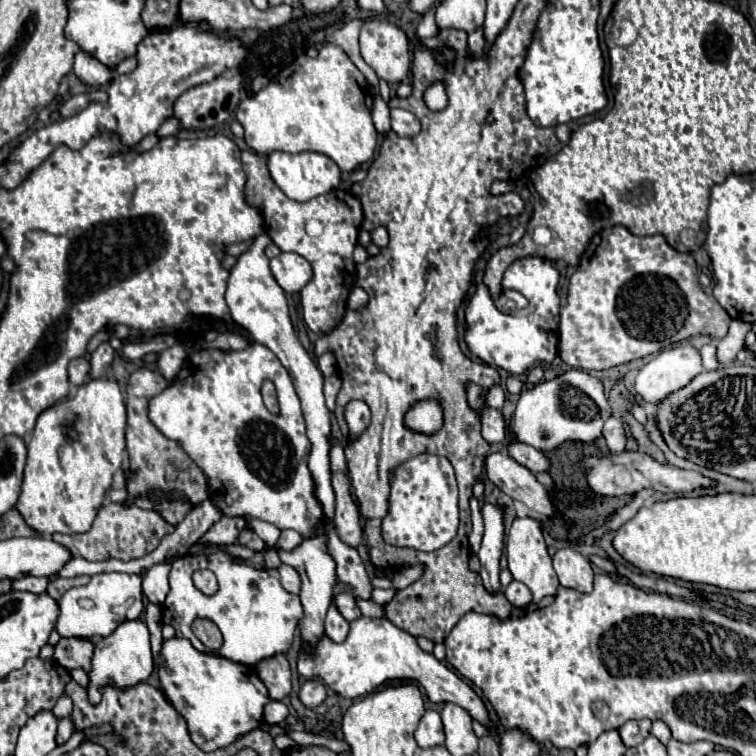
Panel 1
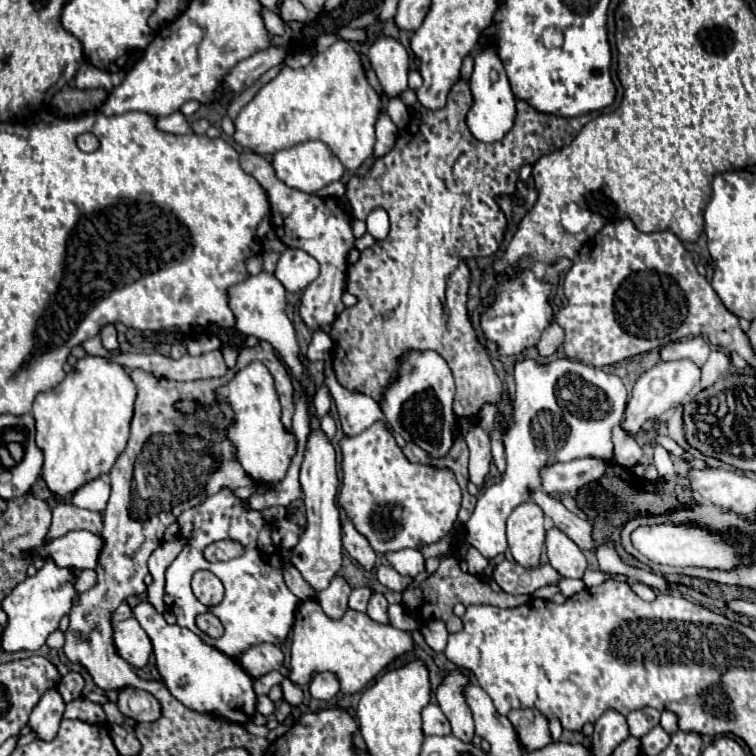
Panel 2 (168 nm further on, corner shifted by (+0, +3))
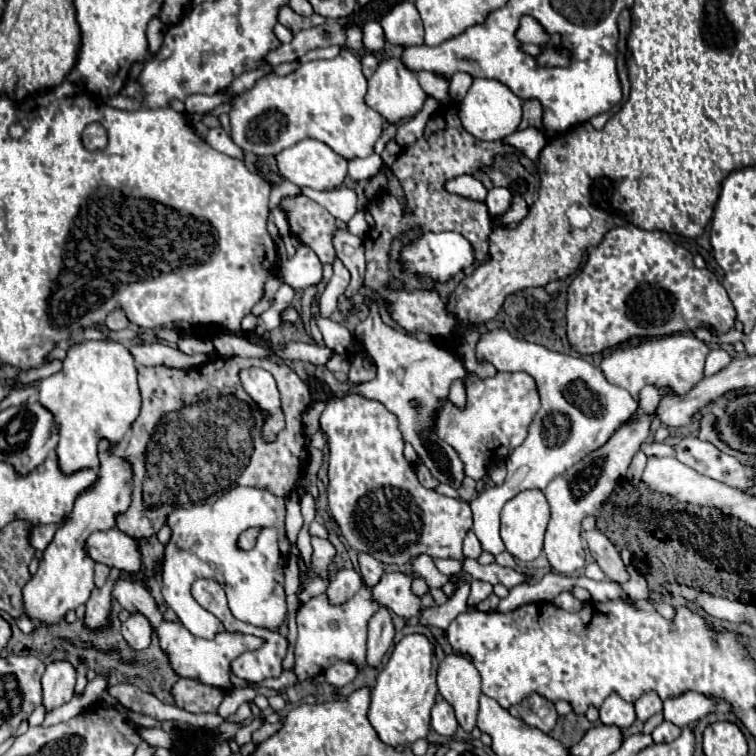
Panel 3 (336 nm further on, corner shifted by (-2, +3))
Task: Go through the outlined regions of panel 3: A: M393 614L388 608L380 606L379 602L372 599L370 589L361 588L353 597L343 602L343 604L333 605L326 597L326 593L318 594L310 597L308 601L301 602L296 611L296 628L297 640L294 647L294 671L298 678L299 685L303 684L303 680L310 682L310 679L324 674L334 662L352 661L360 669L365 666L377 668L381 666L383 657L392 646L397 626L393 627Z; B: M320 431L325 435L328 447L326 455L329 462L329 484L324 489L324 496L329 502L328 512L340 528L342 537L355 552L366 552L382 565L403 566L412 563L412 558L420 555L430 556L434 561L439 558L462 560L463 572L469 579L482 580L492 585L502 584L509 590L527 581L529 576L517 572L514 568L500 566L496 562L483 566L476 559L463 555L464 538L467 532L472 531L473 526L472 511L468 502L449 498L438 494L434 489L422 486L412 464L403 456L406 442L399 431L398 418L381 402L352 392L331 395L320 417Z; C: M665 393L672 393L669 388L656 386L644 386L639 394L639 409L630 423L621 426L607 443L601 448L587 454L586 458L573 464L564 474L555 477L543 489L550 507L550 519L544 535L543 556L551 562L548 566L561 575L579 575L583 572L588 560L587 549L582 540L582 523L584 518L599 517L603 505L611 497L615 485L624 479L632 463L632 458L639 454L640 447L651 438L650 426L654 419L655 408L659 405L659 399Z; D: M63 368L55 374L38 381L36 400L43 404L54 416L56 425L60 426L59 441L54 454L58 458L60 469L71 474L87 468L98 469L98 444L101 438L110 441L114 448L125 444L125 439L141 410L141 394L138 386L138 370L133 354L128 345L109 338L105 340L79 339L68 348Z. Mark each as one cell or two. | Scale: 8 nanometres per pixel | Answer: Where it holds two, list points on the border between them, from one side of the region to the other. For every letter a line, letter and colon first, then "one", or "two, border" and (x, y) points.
A: two, border (382, 607), (367, 622), (365, 642), (366, 665)
B: one
C: one
D: one

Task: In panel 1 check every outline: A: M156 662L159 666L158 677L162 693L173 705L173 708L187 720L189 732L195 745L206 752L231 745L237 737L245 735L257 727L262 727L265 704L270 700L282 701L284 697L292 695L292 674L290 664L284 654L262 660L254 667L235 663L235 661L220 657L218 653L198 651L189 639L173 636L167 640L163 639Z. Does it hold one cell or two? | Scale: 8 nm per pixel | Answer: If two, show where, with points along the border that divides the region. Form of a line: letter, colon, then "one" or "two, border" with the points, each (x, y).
A: two, border (255, 667), (256, 673), (270, 699)

